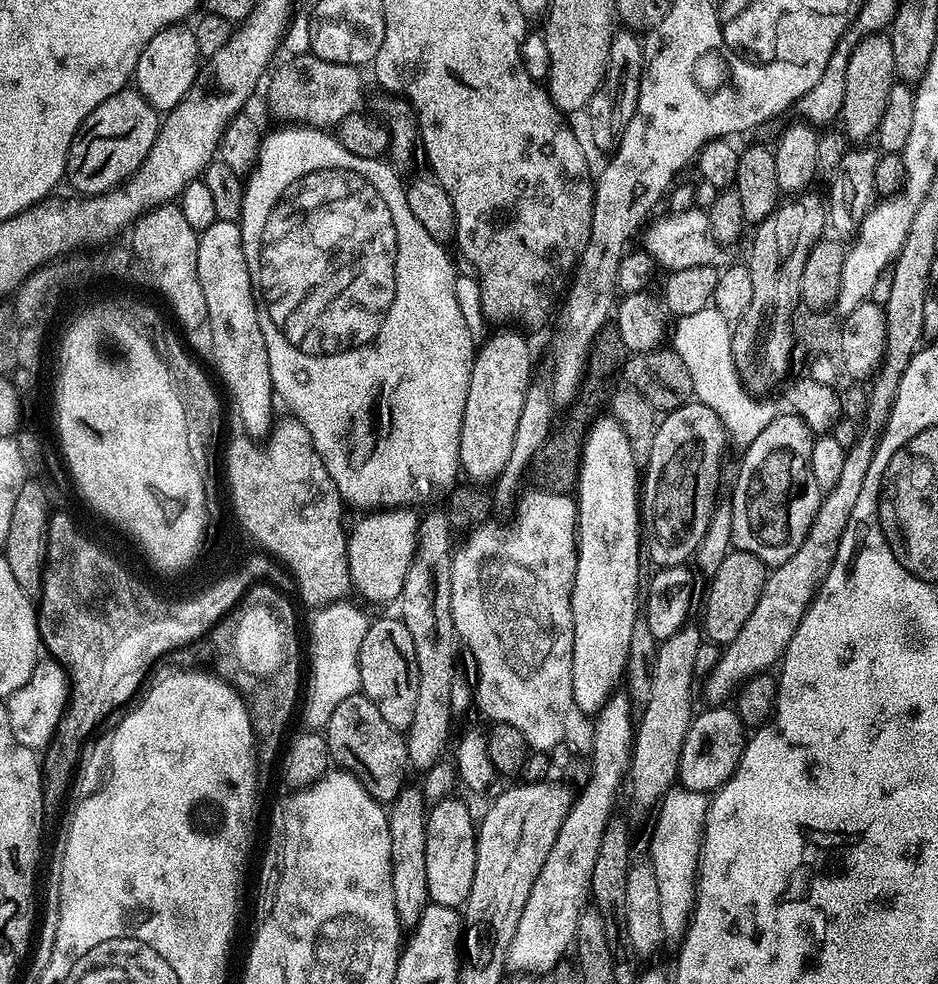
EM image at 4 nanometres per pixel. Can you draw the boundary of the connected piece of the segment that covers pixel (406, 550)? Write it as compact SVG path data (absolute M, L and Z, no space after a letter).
M411 507L372 510L348 532L348 569L352 588L360 591L372 604L399 601L406 574L416 549L416 531L420 529L420 516Z

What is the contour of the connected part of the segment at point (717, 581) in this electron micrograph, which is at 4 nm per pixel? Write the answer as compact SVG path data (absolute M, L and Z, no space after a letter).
M730 550L726 558L722 558L722 566L711 573L708 584L708 597L704 600L704 624L702 632L711 643L726 646L734 638L738 638L738 630L746 626L746 618L754 611L754 606L762 594L762 586L766 579L766 566L754 554Z

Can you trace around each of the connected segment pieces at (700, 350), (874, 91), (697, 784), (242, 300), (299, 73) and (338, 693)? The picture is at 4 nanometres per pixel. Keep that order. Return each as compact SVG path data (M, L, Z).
M713 306L703 308L697 315L686 315L679 317L674 323L674 332L670 334L671 347L678 354L682 362L690 373L691 381L694 382L693 397L695 401L704 406L709 406L714 414L718 414L719 420L724 424L724 429L728 433L729 439L732 439L740 448L748 447L750 442L754 442L758 435L762 434L772 417L772 410L768 399L759 398L757 395L748 391L741 376L738 374L737 366L734 365L732 324L718 312Z
M876 32L873 36L862 38L846 62L846 94L842 97L842 110L839 123L844 123L844 132L852 142L864 142L875 137L878 122L882 120L882 110L886 106L894 81L897 79L894 66L894 46L891 35Z
M728 708L697 711L688 727L678 767L678 780L689 792L711 794L729 780L740 761L746 743L746 725L739 713Z
M215 220L208 229L199 233L198 278L202 282L202 294L206 294L208 311L207 331L212 331L212 348L216 351L216 368L236 403L236 412L240 415L240 424L245 433L254 438L265 437L274 423L272 416L272 379L270 362L266 358L266 338L262 338L262 326L256 313L256 299L252 293L250 270L246 266L246 254L242 250L242 234L235 220Z
M311 54L293 55L289 64L284 64L267 81L268 94L275 110L294 122L314 128L331 129L338 126L352 112L361 107L364 100L364 76L354 64L326 62Z
M349 602L326 604L311 613L312 621L308 624L309 640L306 640L306 660L312 669L308 672L308 689L304 692L304 720L309 729L327 729L330 714L345 698L357 695L360 692L360 663L358 654L362 650L362 638L366 638L366 630L370 623L369 617L364 617L360 608L355 608Z

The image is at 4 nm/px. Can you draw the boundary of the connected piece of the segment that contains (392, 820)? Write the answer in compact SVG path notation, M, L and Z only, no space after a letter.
M404 786L390 801L387 809L390 826L390 866L394 882L394 906L400 915L401 925L416 924L430 903L426 886L426 826L428 825L429 801L419 787Z

